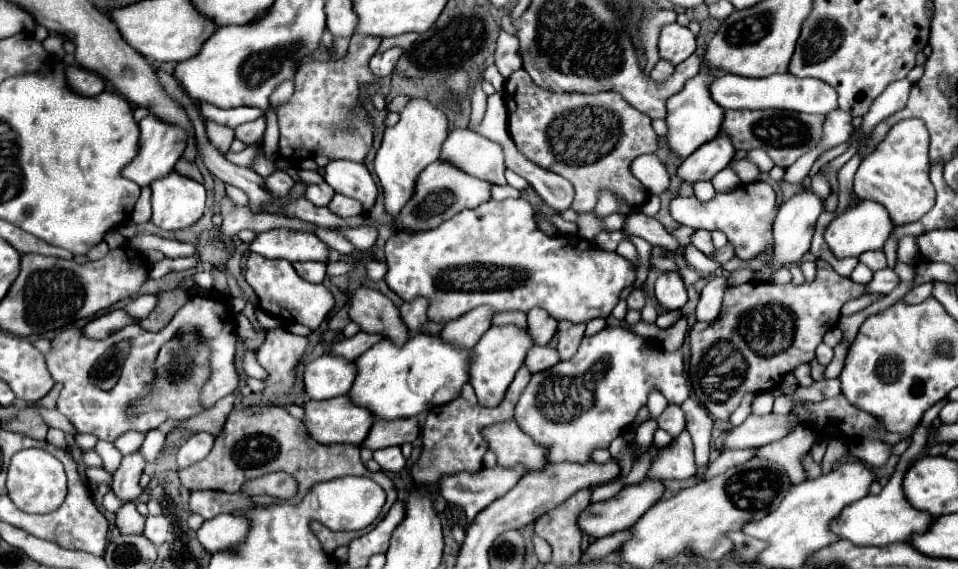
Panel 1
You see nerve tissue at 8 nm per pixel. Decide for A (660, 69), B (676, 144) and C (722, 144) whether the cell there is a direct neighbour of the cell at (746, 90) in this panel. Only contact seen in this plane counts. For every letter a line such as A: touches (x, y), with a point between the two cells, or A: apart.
A: apart
B: touches (710, 97)
C: apart

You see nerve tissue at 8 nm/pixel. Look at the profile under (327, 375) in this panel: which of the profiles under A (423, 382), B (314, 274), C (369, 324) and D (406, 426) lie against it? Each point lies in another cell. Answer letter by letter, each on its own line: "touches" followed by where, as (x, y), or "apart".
A: touches (354, 377)
B: apart
C: apart
D: apart

